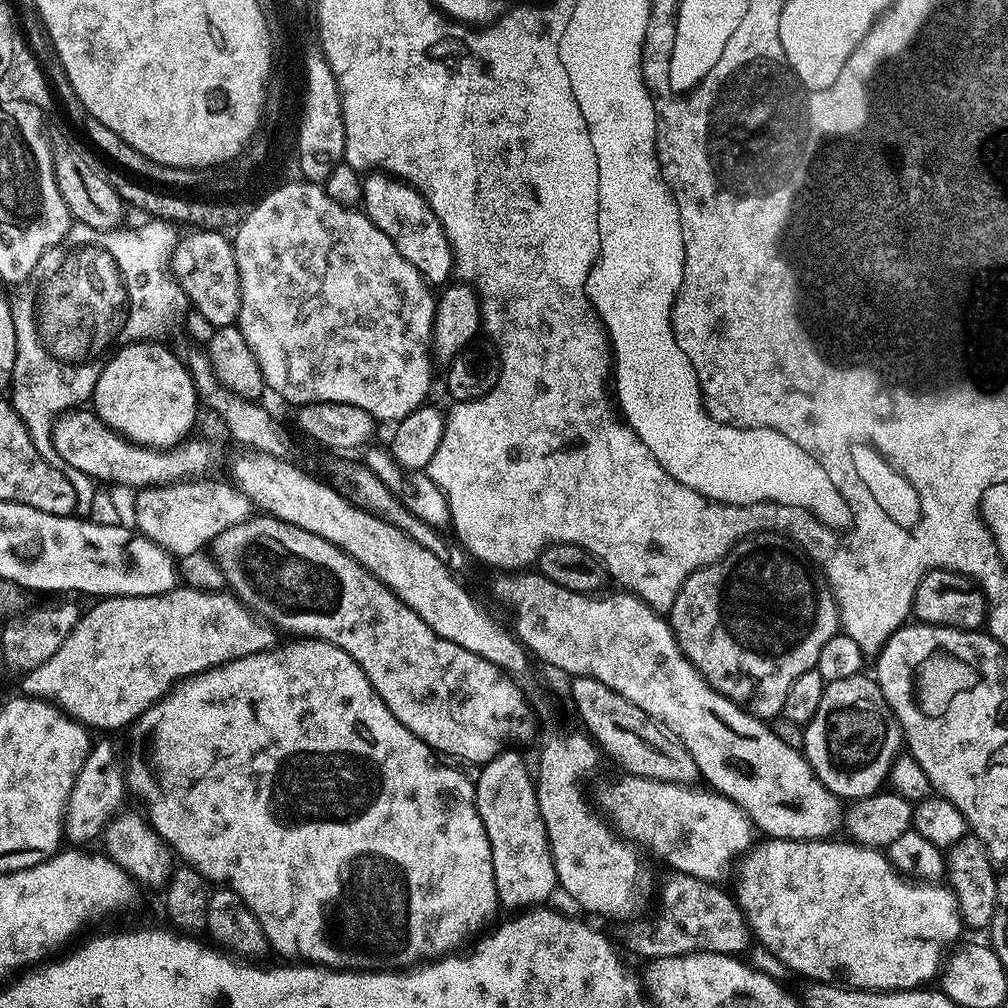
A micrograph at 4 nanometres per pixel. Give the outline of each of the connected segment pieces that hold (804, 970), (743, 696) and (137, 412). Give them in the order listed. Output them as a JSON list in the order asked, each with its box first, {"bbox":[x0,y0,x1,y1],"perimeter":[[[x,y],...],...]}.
[{"bbox":[734,838,962,992],"perimeter":[[[774,838],[768,842],[769,845],[757,854],[756,864],[749,868],[749,874],[745,876],[740,890],[734,894],[740,909],[744,912],[744,917],[748,919],[751,933],[757,939],[759,937],[761,942],[786,967],[793,968],[800,976],[809,976],[809,981],[812,982],[878,992],[898,992],[919,989],[927,985],[924,984],[927,980],[935,981],[946,959],[946,953],[957,943],[955,940],[959,938],[960,928],[962,929],[960,903],[956,900],[952,889],[940,882],[917,882],[909,878],[900,872],[879,848],[865,848],[863,844],[855,842],[839,844],[838,841],[839,839],[836,838],[827,840],[778,840]]]},{"bbox":[666,532,841,722],"perimeter":[[[759,532],[757,536],[747,536],[744,540],[739,540],[733,548],[718,562],[714,562],[705,568],[699,568],[682,586],[682,590],[677,591],[677,596],[673,600],[671,611],[667,613],[666,619],[671,627],[672,636],[676,640],[676,645],[682,650],[682,654],[700,672],[700,676],[716,692],[739,704],[745,712],[757,717],[765,722],[781,715],[784,711],[786,694],[790,694],[790,686],[794,686],[794,678],[799,678],[801,674],[813,671],[818,662],[818,654],[822,654],[822,646],[830,642],[832,636],[837,635],[841,627],[840,612],[836,606],[836,597],[823,572],[815,563],[801,558],[799,555],[791,556],[794,552],[793,545],[786,542],[785,537],[775,532]]]},{"bbox":[90,342,198,450],"perimeter":[[[160,342],[117,347],[107,357],[108,365],[95,377],[90,393],[91,407],[105,426],[113,428],[131,443],[163,450],[175,448],[191,433],[188,431],[196,420],[198,397],[183,359],[156,343]]]}]

